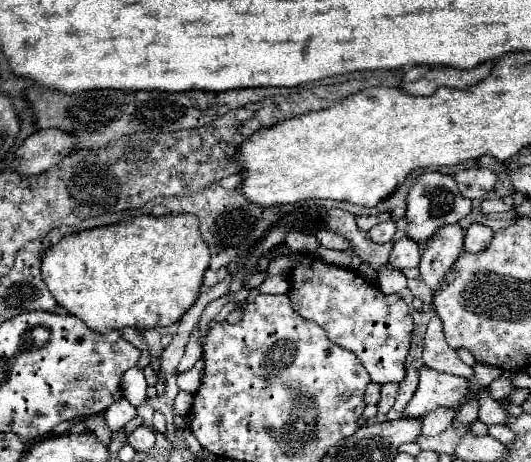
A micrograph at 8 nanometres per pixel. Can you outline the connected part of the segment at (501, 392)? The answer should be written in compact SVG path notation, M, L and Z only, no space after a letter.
M504 371L500 377L496 377L496 379L488 385L488 389L490 389L490 393L492 393L492 397L494 397L496 401L504 399L506 393L512 391L512 375L514 375L512 371Z

